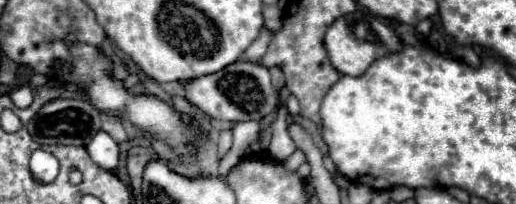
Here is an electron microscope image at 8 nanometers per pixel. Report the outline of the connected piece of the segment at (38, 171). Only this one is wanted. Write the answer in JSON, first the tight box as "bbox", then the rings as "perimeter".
{"bbox":[30,150,58,182],"perimeter":[[[36,150],[30,158],[30,170],[38,182],[54,182],[58,176],[58,160],[44,150]]]}

